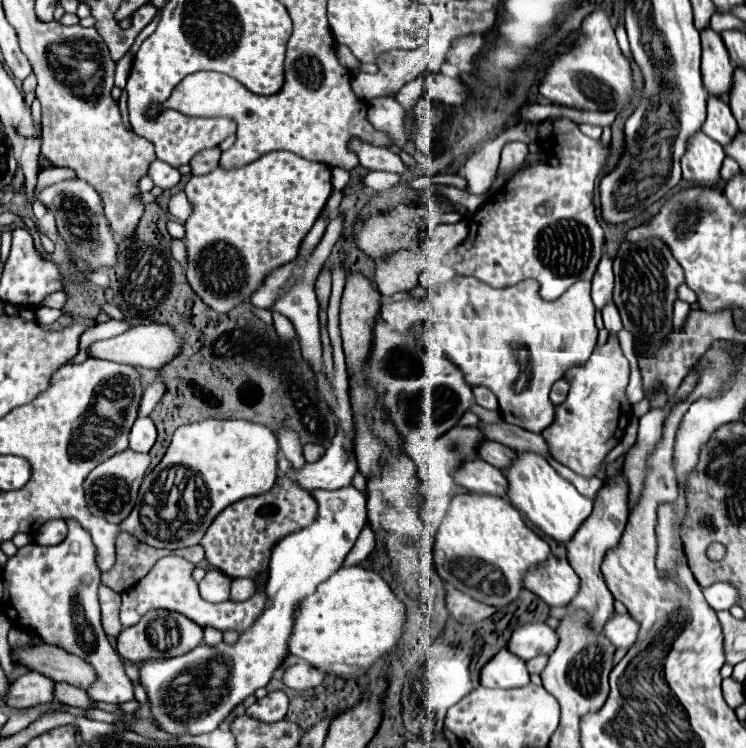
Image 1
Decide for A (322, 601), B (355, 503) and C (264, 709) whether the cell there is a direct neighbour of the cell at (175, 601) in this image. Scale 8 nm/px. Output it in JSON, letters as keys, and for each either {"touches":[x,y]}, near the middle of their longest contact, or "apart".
{"A":"apart","B":{"touches":[257,617]},"C":"apart"}

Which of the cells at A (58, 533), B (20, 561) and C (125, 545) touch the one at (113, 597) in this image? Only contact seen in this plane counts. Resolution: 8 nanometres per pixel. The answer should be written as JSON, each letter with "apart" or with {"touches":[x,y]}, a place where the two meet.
{"A":"apart","B":{"touches":[100,613]},"C":{"touches":[110,587]}}

